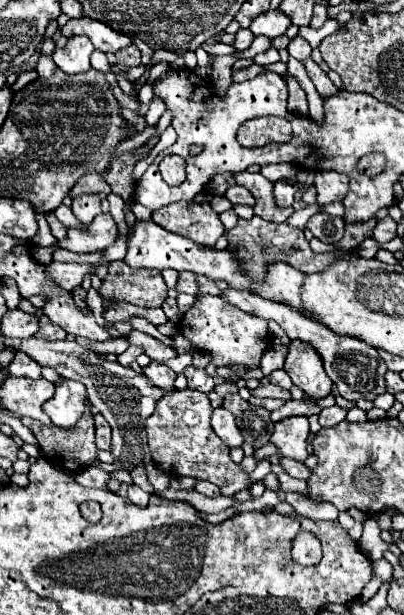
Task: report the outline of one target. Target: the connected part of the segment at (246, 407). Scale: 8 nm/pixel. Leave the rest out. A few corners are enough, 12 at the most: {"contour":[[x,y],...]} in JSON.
{"contour":[[237,395],[223,407],[235,415],[245,443],[259,449],[269,443],[275,423],[267,409]]}

